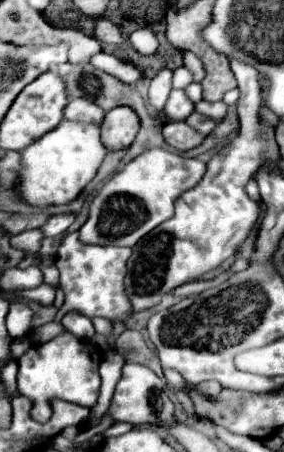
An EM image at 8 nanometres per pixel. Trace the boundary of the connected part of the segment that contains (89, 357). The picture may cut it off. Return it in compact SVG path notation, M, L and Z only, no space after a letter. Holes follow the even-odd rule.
M70 333L54 337L48 343L30 347L18 359L18 365L20 365L18 393L26 395L34 401L32 419L38 423L46 423L50 419L50 409L52 409L50 401L55 398L92 409L96 405L98 391L100 391L100 373L98 373L100 361L102 361L102 353L96 353L92 343L88 345L88 341L82 341ZM38 397L46 397L46 401L38 401Z

